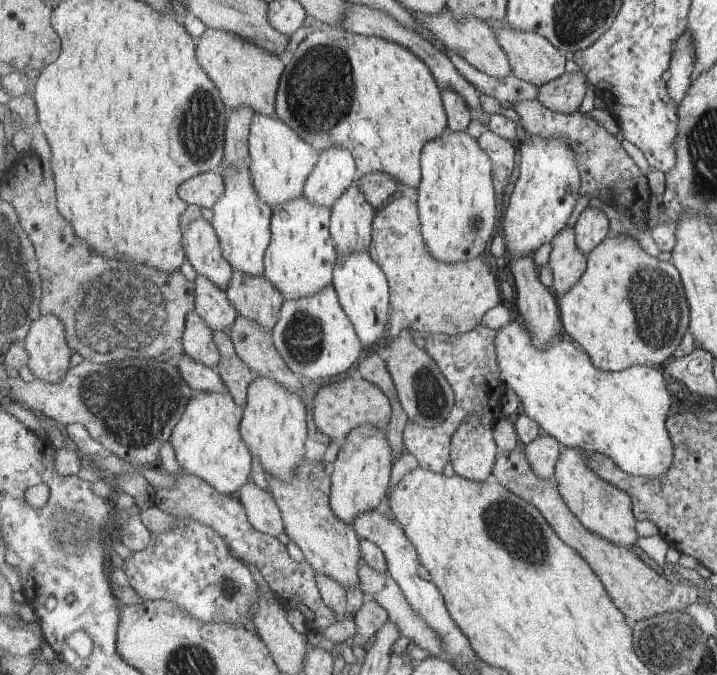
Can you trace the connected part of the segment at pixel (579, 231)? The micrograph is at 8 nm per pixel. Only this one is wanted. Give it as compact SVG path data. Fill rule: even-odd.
M587 206L579 215L574 229L576 230L577 244L590 255L604 238L611 234L609 216L599 208Z

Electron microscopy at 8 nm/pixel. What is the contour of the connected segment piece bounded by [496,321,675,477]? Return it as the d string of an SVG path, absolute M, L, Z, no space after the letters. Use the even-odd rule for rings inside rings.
M509 321L496 334L500 380L518 395L520 411L529 415L544 434L554 436L564 447L579 447L589 455L609 455L633 476L659 477L667 474L675 458L675 446L665 426L673 406L666 373L651 365L635 365L622 371L598 369L585 349L579 350L573 341L562 340L560 336L549 349L541 350L534 343L530 330L522 324Z

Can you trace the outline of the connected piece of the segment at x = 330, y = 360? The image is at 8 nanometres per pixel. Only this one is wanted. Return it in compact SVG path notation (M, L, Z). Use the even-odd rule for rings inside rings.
M333 282L317 294L285 300L273 333L279 352L293 372L302 373L303 379L309 379L312 383L340 379L347 370L359 364L363 354L364 344L352 319L340 303Z

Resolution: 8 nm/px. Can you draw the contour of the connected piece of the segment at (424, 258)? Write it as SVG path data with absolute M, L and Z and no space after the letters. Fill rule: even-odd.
M409 198L394 199L376 214L369 251L388 275L392 309L402 312L415 330L449 336L467 334L503 300L499 282L491 272L492 262L486 257L446 263L429 252L422 233L419 205Z

